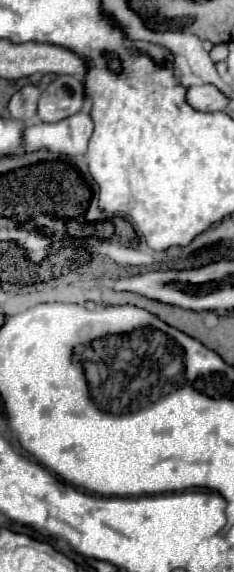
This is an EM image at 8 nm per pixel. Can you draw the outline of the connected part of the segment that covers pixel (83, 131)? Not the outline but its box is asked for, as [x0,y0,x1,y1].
[24,104,92,156]

